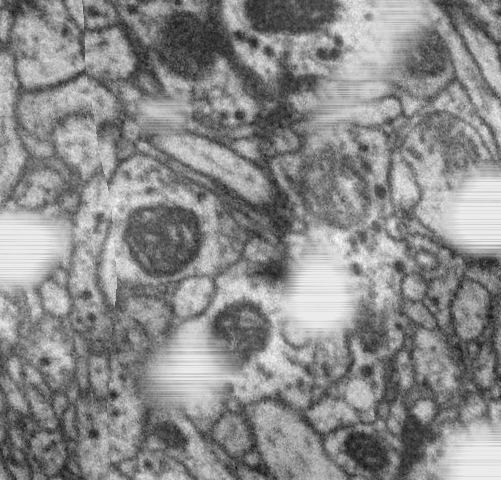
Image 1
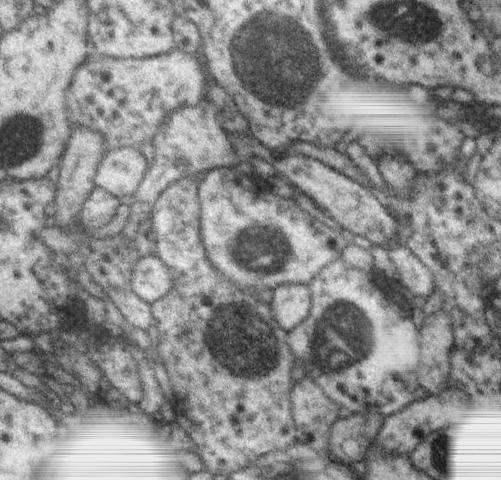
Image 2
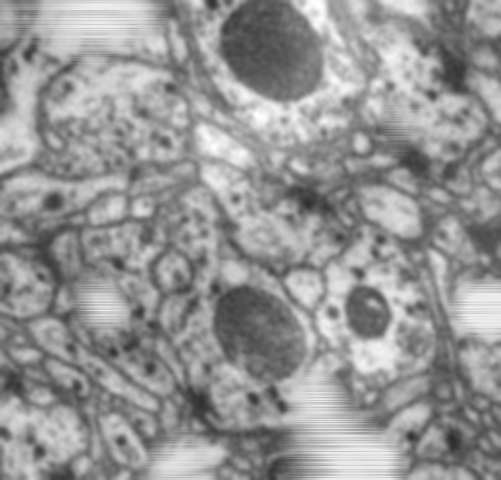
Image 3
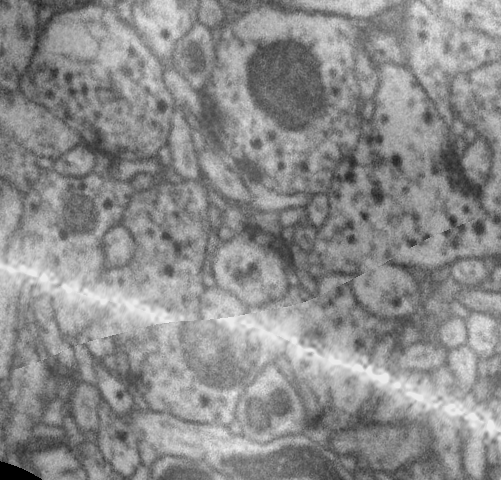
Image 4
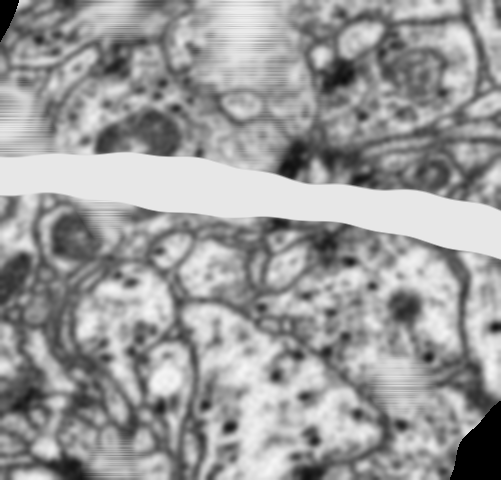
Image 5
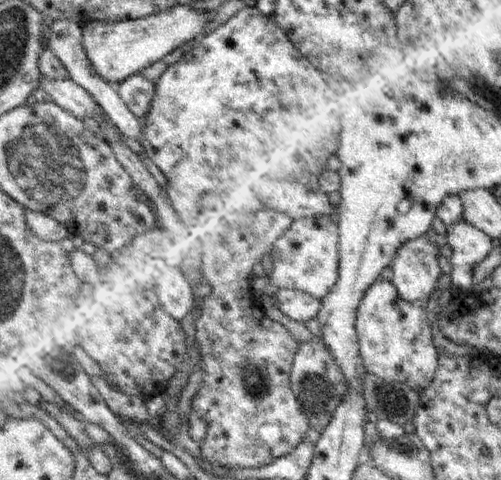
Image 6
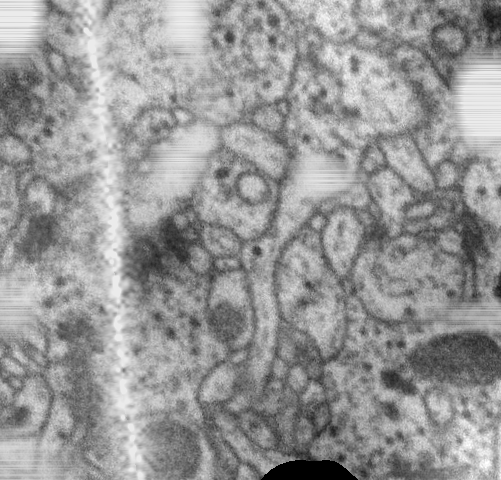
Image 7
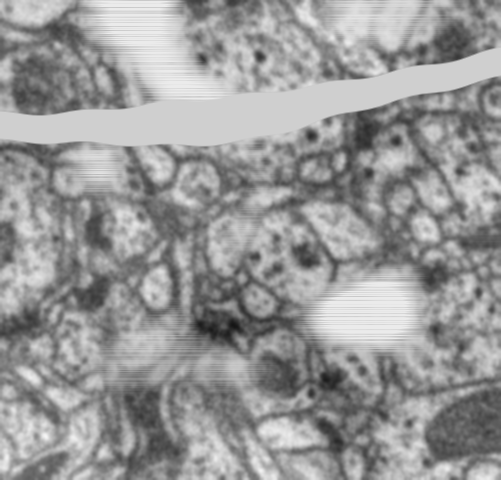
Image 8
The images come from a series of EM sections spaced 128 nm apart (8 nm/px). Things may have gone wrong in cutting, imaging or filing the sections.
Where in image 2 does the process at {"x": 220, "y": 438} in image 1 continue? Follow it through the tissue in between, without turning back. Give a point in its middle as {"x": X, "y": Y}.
{"x": 352, "y": 437}

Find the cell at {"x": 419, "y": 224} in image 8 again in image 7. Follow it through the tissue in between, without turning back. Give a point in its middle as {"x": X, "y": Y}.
{"x": 393, "y": 195}

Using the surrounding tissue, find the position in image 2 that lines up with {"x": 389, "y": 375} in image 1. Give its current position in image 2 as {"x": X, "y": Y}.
{"x": 481, "y": 382}

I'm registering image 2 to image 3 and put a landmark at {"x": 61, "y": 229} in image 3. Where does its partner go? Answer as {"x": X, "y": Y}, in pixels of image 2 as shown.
{"x": 57, "y": 228}

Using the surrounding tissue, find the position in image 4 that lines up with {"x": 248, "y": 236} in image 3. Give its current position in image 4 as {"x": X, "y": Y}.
{"x": 184, "y": 242}

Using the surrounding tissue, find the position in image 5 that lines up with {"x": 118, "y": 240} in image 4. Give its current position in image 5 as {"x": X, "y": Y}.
{"x": 251, "y": 98}

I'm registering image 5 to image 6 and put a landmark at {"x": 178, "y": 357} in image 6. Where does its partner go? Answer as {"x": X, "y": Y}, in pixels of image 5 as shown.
{"x": 181, "y": 87}

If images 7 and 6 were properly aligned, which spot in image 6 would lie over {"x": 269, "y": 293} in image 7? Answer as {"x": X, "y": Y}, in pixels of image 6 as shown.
{"x": 353, "y": 349}

